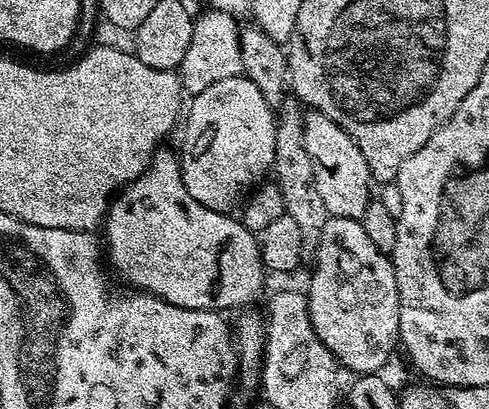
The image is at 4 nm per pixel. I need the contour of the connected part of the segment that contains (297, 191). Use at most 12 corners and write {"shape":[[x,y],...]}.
{"shape":[[285,95],[276,113],[272,172],[305,253],[315,253],[330,218],[304,113]]}

